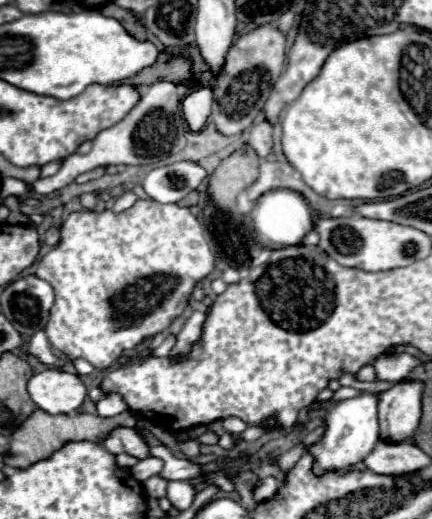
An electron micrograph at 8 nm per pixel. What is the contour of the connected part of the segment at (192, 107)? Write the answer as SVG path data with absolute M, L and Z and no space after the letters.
M196 89L182 101L182 111L184 111L184 119L188 127L192 131L200 131L206 125L208 115L212 111L212 91Z

